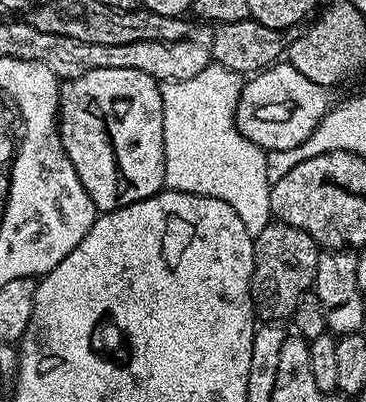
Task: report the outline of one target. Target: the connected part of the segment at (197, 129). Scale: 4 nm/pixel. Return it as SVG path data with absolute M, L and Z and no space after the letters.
M211 64L207 68L203 68L203 72L199 72L199 76L191 76L191 80L175 80L174 82L160 83L161 99L163 100L163 156L165 157L165 186L171 190L179 192L187 192L188 194L198 194L199 196L207 196L215 200L223 200L223 204L227 204L231 208L235 208L235 212L243 220L243 228L247 228L247 232L256 239L259 232L263 232L263 228L267 228L267 224L273 218L271 212L271 179L269 169L267 168L266 151L259 149L254 142L247 140L239 132L237 127L237 105L239 104L239 96L242 88L245 87L246 79L239 72L235 72L226 66Z

